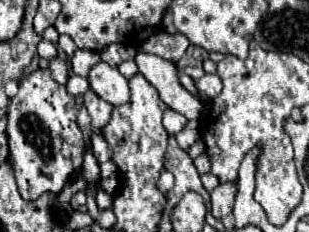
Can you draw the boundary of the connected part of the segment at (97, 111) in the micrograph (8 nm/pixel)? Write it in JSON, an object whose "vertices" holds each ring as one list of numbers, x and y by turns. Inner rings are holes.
{"vertices":[[87,90,85,92,85,106,89,110,89,116,91,116,91,128,93,130,101,130,107,126,107,122,111,120,111,112,113,112,113,106,103,102,93,90]]}

